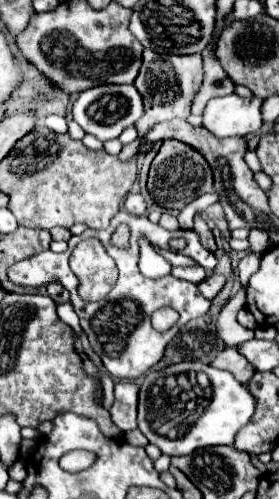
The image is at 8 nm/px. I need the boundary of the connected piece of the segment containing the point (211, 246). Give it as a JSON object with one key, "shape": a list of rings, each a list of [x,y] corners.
{"shape":[[[196,220],[196,234],[200,236],[200,242],[204,248],[208,248],[210,252],[216,252],[216,242],[214,242],[212,230],[208,228],[208,224],[204,220]]]}

